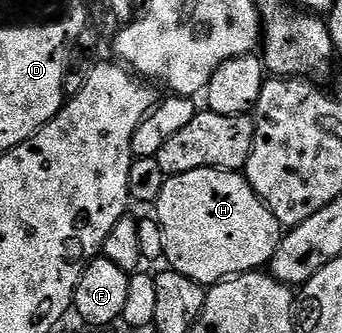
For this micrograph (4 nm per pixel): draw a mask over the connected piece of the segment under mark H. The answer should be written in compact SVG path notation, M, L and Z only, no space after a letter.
M194 169L168 177L165 187L161 187L153 212L163 232L166 264L185 275L185 279L193 279L204 287L213 286L228 277L237 277L240 273L262 270L277 251L281 240L281 226L273 211L261 203L242 172L230 169Z

